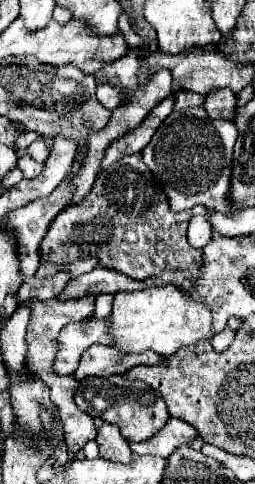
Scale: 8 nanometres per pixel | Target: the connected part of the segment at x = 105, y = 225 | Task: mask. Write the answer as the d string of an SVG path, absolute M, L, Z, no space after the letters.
M132 154L128 158L122 158L110 172L98 174L90 194L84 196L78 204L68 206L68 210L62 210L48 228L48 234L40 242L40 258L44 264L68 264L74 260L82 260L90 256L94 250L104 250L104 266L112 268L116 272L122 272L134 280L146 280L160 276L164 270L182 270L186 278L192 282L198 280L200 264L202 264L202 252L192 248L188 244L188 222L190 222L190 210L184 212L170 212L168 198L160 186L154 184L152 172L142 162L142 154Z

